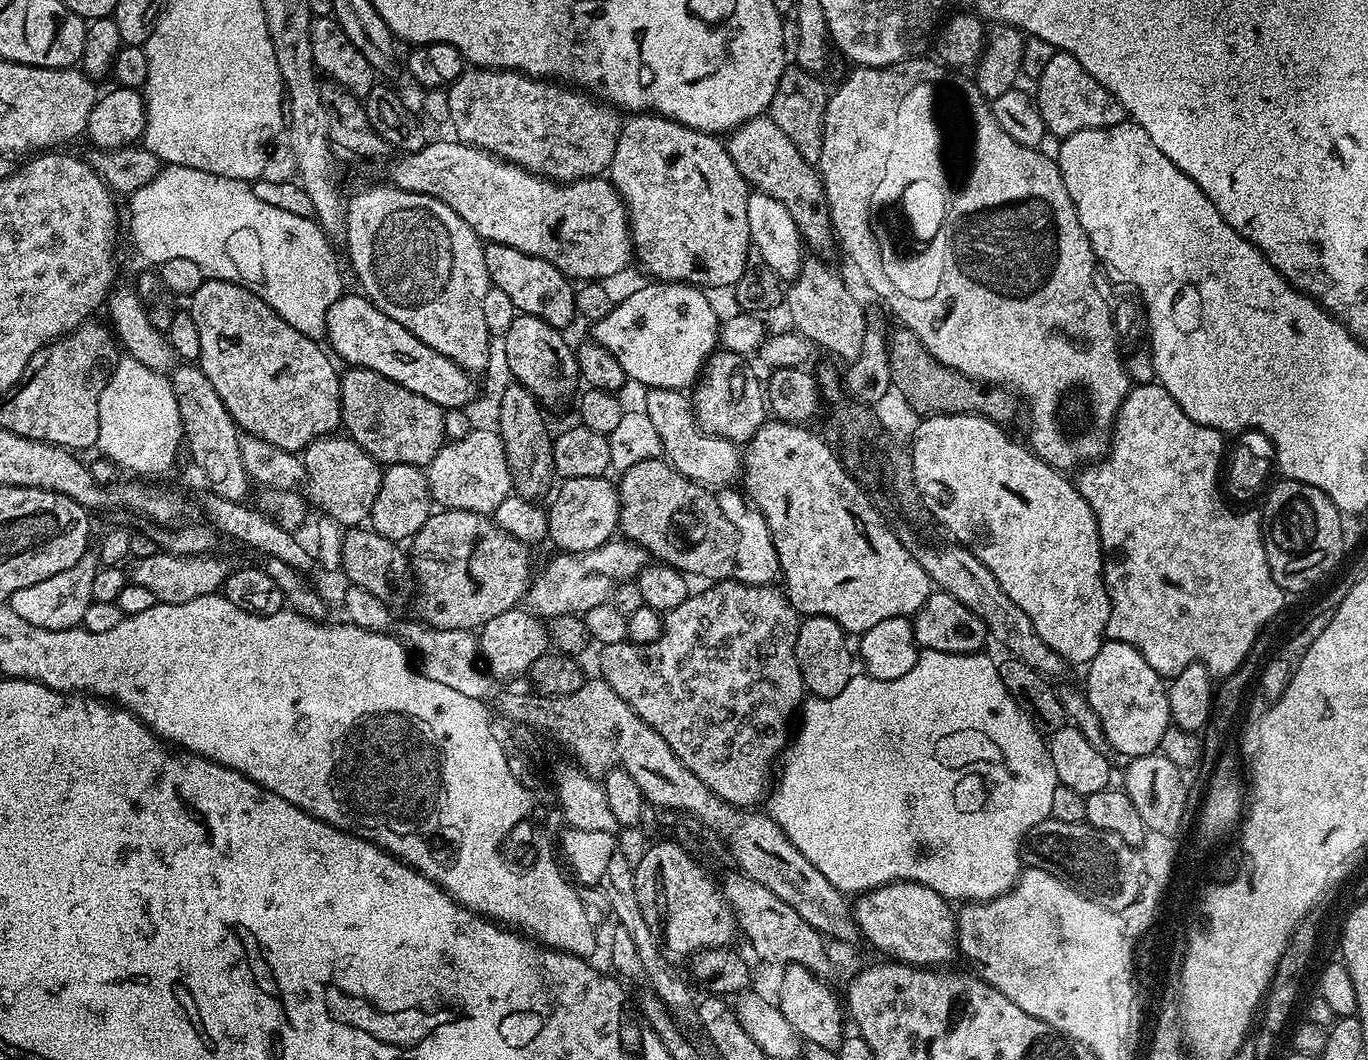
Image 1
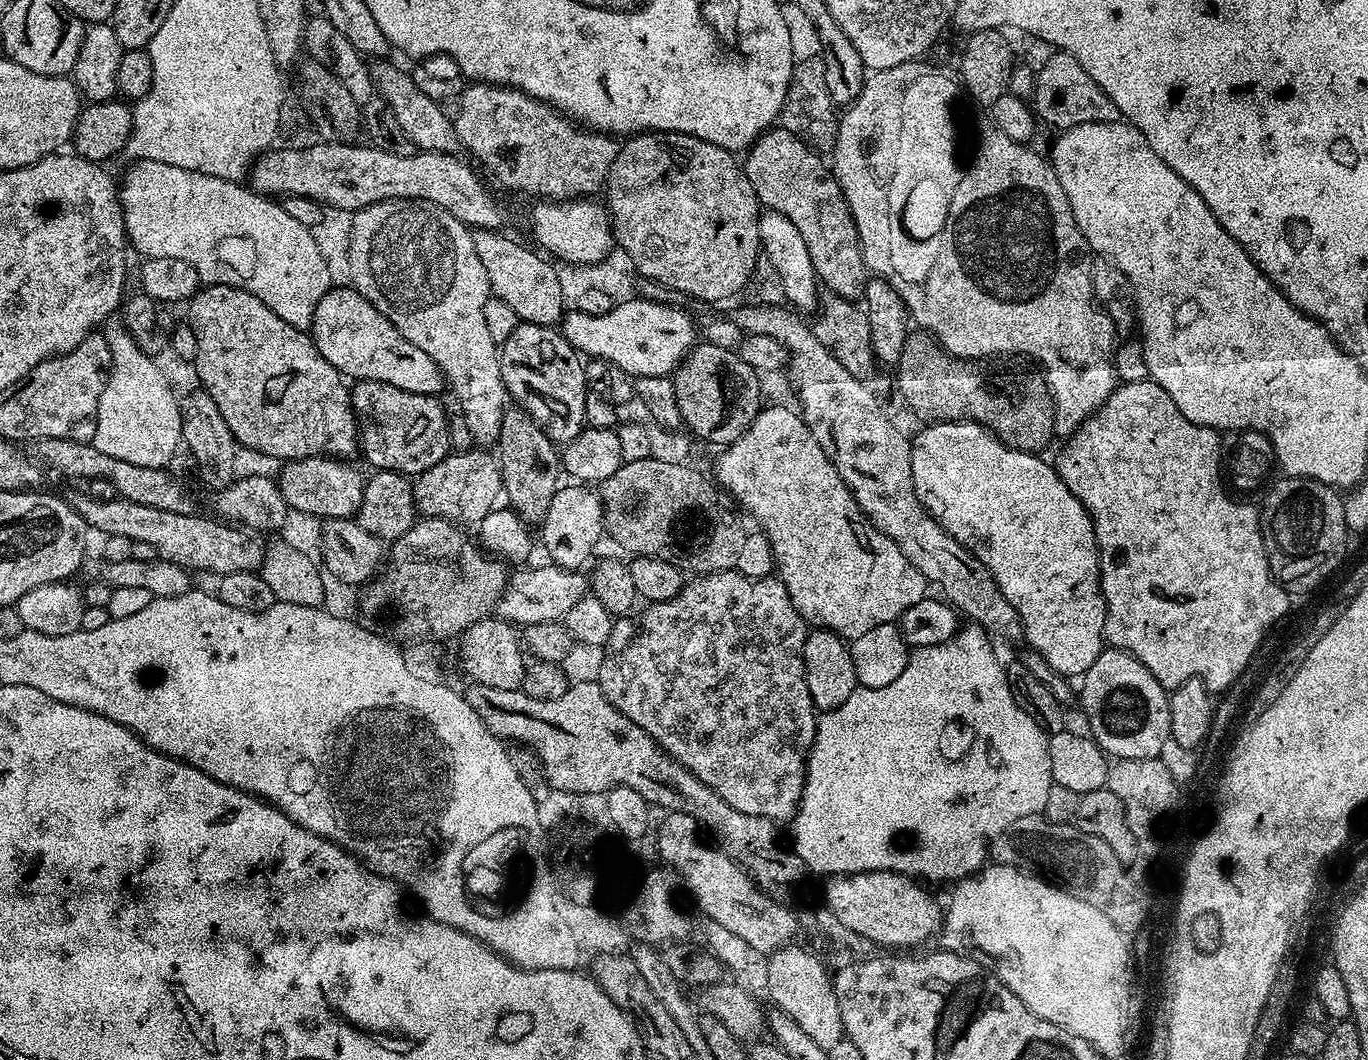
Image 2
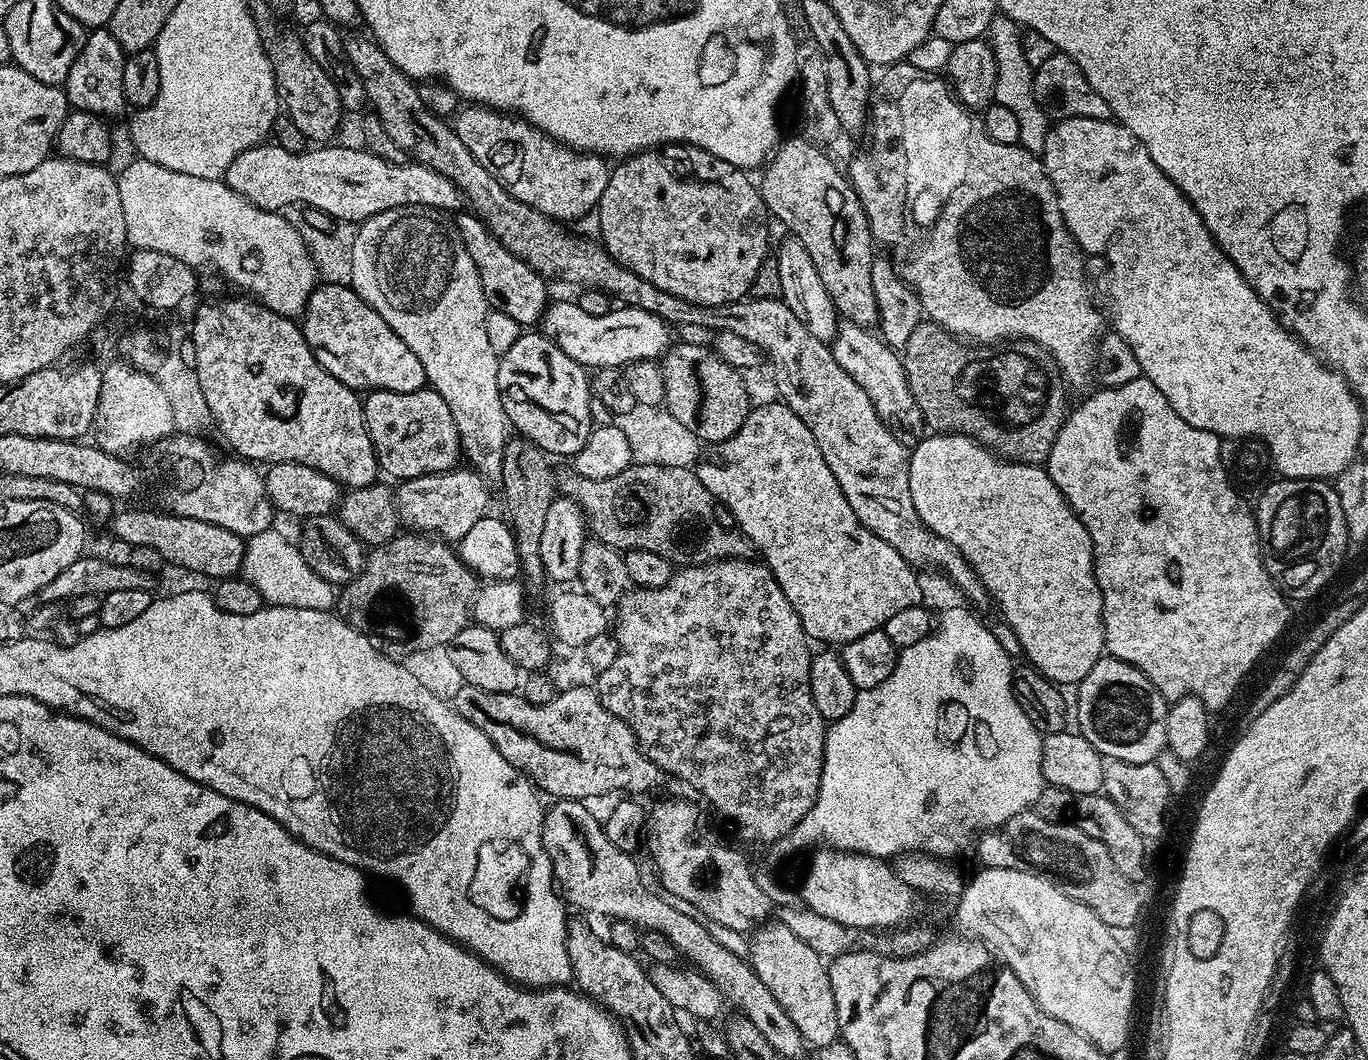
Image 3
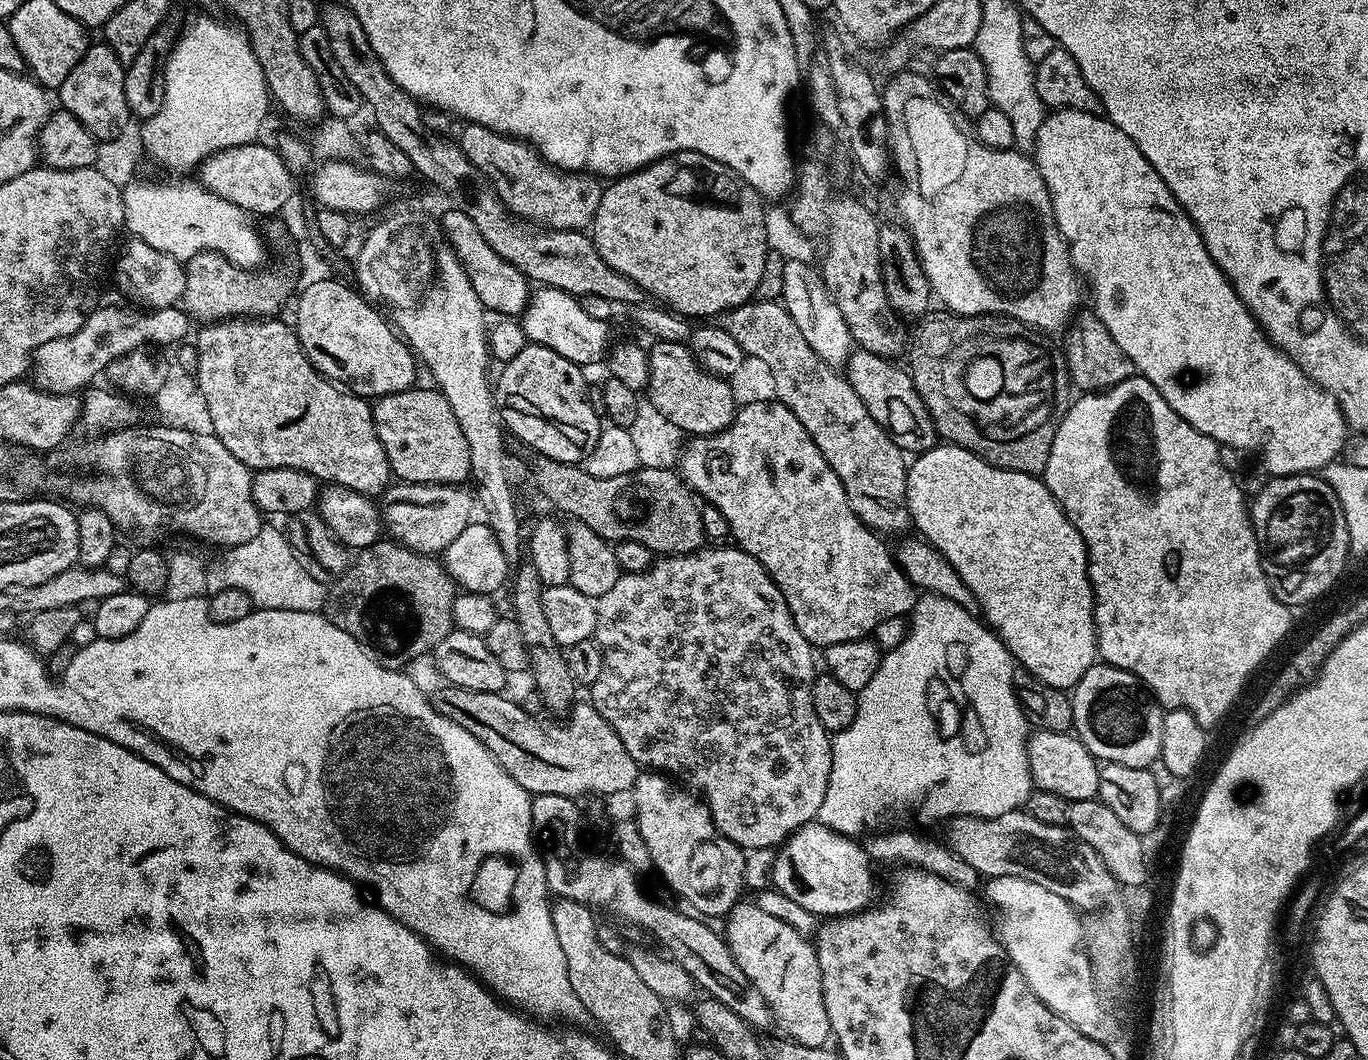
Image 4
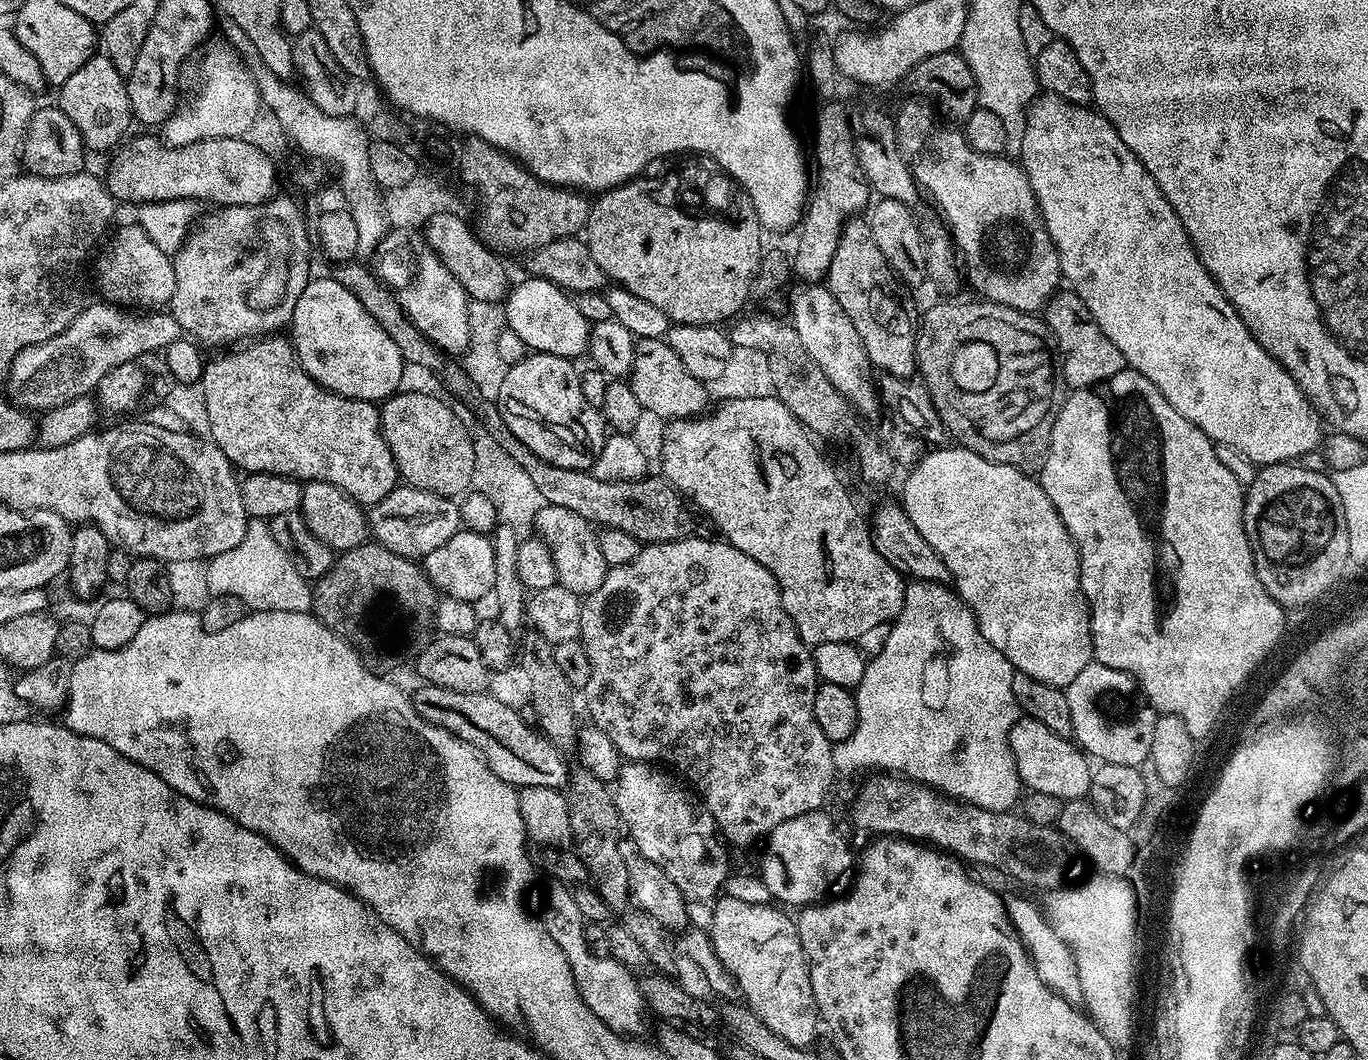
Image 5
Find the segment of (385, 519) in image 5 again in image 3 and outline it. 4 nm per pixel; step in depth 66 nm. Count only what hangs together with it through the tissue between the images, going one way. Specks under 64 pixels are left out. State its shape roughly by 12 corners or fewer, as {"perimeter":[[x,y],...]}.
{"perimeter":[[468,466],[401,483],[399,523],[458,542],[489,511]]}

